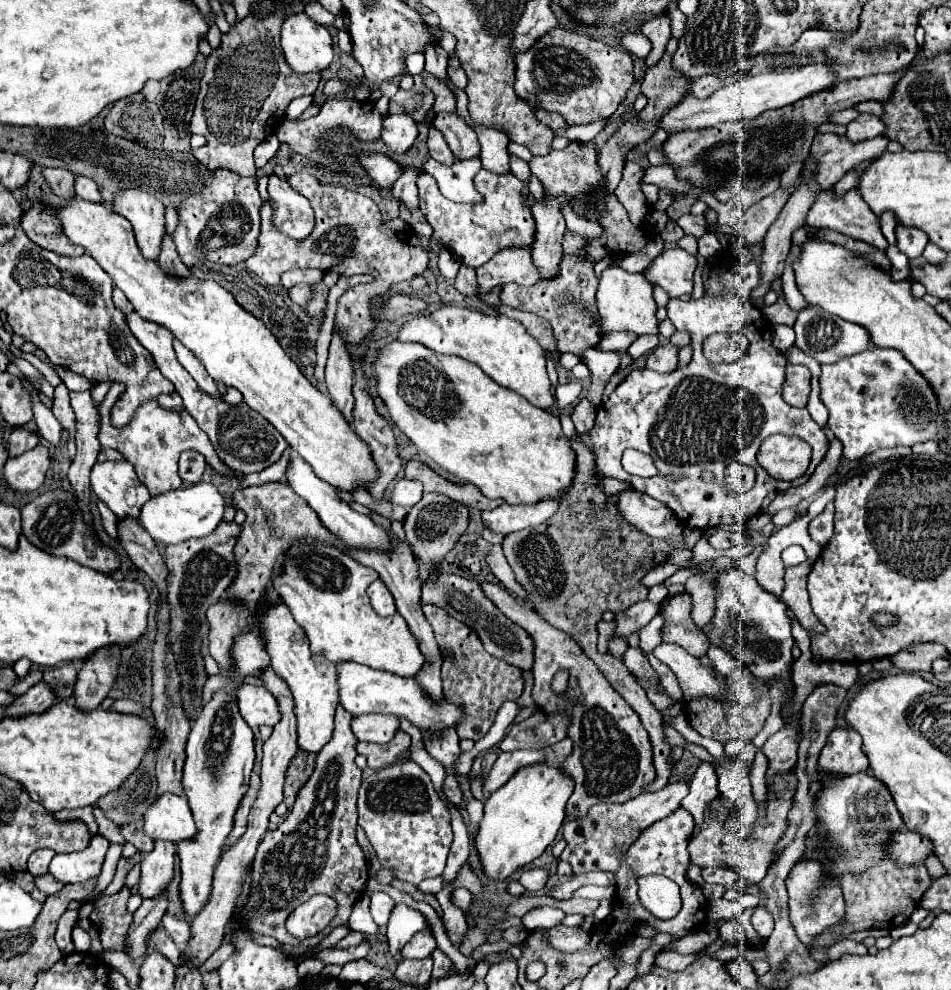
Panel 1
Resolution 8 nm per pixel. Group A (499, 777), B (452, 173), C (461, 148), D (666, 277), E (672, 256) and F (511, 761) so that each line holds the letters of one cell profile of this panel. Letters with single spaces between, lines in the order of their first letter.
A F
B
C
D E

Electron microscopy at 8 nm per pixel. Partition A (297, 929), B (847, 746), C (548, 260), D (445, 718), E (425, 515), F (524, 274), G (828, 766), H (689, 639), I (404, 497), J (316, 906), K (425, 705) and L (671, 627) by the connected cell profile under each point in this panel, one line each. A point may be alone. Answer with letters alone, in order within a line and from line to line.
A J
B G
C
D K
E
F
H L
I

